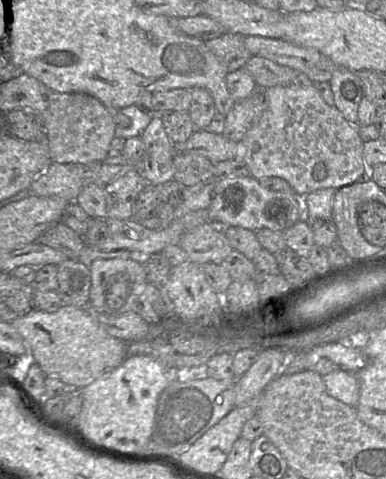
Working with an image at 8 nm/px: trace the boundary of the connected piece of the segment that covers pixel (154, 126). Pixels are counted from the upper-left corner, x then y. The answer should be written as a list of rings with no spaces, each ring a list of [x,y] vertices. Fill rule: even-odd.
[[[154,115],[140,137],[145,145],[145,153],[138,169],[147,182],[163,184],[173,180],[176,146],[165,131],[162,118]]]

